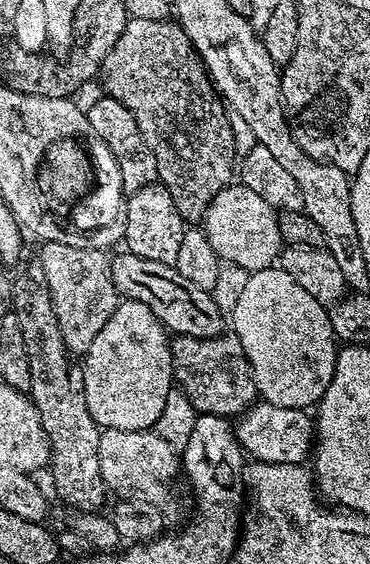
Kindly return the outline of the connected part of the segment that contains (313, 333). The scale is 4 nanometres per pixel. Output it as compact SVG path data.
M270 267L258 273L250 273L244 279L245 286L242 287L241 294L233 305L231 329L243 343L243 351L255 375L260 400L275 407L292 409L308 410L316 406L335 375L339 348L338 339L331 327L329 309L311 299L311 295L307 295L307 291L303 291L303 287L299 287L299 283L280 267Z

